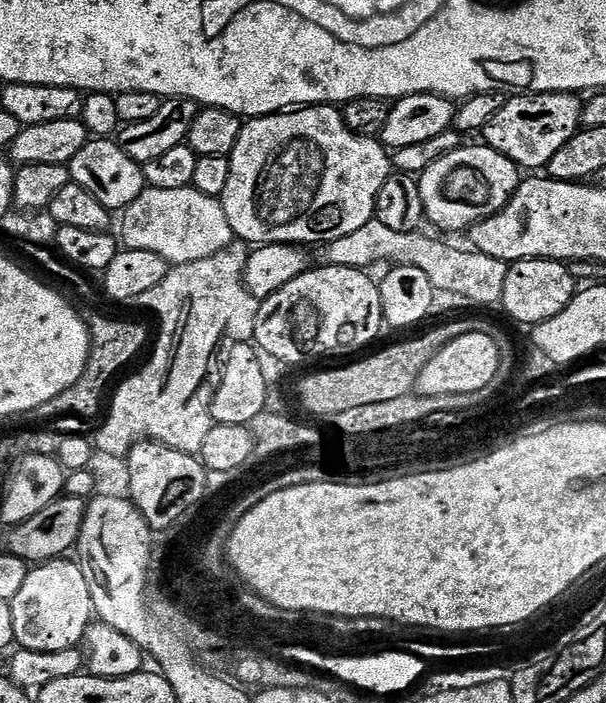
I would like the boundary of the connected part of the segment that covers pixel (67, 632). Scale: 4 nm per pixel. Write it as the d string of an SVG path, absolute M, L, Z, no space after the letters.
M72 558L46 560L29 567L26 583L10 601L10 619L14 624L14 641L26 650L49 652L75 648L81 643L88 625L93 623L92 599L84 571Z

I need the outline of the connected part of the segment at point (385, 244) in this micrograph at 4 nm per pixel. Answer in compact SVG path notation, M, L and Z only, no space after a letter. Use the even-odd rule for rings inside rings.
M373 218L361 229L354 230L353 234L325 245L325 261L328 264L361 270L369 269L370 265L384 261L397 267L410 265L426 274L435 291L460 294L476 306L499 303L508 273L507 261L491 258L490 255L470 248L462 250L422 233L418 230L408 232L387 229L382 222Z

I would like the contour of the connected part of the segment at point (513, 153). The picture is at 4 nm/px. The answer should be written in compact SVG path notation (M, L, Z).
M540 92L516 94L509 97L498 114L481 129L483 143L497 150L503 157L510 158L516 166L529 172L538 172L547 164L581 128L583 101L570 92Z

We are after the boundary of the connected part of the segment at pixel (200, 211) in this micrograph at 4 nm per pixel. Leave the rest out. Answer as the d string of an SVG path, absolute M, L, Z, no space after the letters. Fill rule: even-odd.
M145 187L144 192L138 199L136 199L132 205L128 208L123 209L121 218L118 220L118 228L120 224L120 232L118 231L118 240L121 245L125 249L130 251L136 250L146 250L153 254L158 254L158 256L165 260L165 262L169 266L175 266L178 264L189 264L190 262L198 262L202 258L210 258L210 254L218 254L222 251L225 246L230 243L233 243L234 237L232 234L232 227L230 226L230 222L226 222L226 214L224 213L224 208L220 204L219 199L215 196L207 196L206 194L202 194L198 189L191 188L183 188L182 190L158 190L157 188Z

